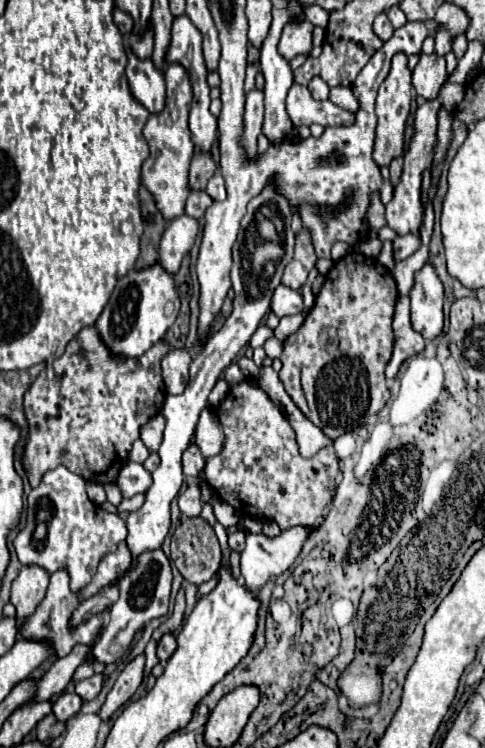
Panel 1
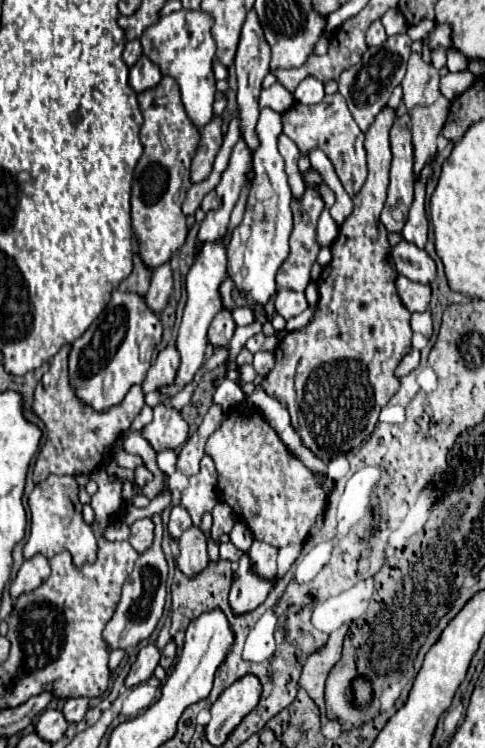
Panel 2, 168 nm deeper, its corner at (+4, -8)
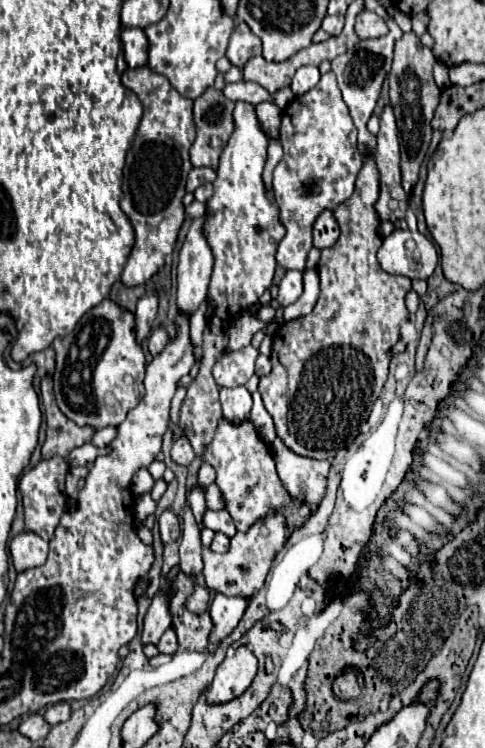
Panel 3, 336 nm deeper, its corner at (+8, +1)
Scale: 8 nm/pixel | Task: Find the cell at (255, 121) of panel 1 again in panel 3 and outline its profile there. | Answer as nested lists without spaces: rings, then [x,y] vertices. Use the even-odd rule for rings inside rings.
[[[208,213],[194,219],[180,249],[178,263],[178,309],[194,313],[208,295],[208,279],[212,275],[212,249],[204,239],[204,223]]]

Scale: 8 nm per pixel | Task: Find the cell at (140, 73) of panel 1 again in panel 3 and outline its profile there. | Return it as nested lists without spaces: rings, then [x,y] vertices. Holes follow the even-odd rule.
[[[122,27],[122,45],[128,67],[144,67],[148,65],[148,39],[142,29],[124,29]]]

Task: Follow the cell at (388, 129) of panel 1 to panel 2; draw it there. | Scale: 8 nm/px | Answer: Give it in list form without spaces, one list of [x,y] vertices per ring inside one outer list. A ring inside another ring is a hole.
[[[384,108],[366,132],[364,148],[368,158],[368,180],[360,194],[352,198],[354,210],[340,226],[338,238],[330,248],[332,262],[318,278],[318,292],[324,300],[318,300],[316,318],[304,330],[288,332],[282,338],[275,349],[275,366],[262,380],[264,392],[288,408],[292,428],[298,432],[302,444],[324,462],[360,448],[370,436],[380,410],[400,388],[400,378],[394,370],[408,354],[412,340],[410,312],[398,296],[398,274],[388,262],[388,232],[380,222],[388,190],[388,168],[392,162],[388,140],[392,120],[394,110]],[[346,300],[352,300],[352,304],[358,300],[362,312],[358,312],[354,304],[348,318],[340,318],[338,314],[342,312],[342,306],[346,306]]]

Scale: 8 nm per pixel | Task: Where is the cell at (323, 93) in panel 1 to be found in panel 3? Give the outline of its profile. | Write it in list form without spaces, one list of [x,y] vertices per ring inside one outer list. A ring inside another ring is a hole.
[[[308,65],[308,67],[300,67],[300,69],[296,71],[292,83],[290,83],[290,89],[292,89],[294,95],[304,95],[306,91],[314,89],[318,81],[320,81],[320,71],[318,71],[318,67],[310,67],[310,65]]]

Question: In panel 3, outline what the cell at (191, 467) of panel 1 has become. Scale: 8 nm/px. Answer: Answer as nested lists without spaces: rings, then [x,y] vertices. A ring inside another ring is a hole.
[[[182,435],[182,437],[178,437],[176,441],[174,441],[174,445],[172,445],[172,459],[178,463],[178,465],[190,465],[192,461],[194,461],[194,457],[196,457],[196,453],[192,451],[192,445],[188,443],[188,437],[186,435]]]

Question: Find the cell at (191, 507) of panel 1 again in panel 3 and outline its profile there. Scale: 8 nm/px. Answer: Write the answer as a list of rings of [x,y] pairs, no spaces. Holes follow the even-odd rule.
[[[166,509],[162,513],[162,517],[158,519],[160,523],[160,537],[162,537],[162,543],[170,543],[170,541],[176,541],[180,537],[180,519],[178,515],[172,511],[172,509]]]

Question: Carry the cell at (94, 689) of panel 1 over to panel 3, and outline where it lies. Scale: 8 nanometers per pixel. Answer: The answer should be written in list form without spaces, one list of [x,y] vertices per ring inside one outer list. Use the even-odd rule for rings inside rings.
[[[60,701],[60,703],[54,703],[50,705],[46,711],[44,711],[44,719],[50,723],[50,725],[56,725],[56,723],[62,723],[62,721],[68,721],[70,719],[70,705],[66,701]]]

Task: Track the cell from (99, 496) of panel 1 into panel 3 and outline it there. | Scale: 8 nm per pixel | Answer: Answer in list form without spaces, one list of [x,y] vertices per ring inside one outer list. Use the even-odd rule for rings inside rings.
[[[104,427],[104,429],[100,429],[100,431],[94,433],[94,437],[92,437],[92,445],[94,445],[94,447],[110,445],[114,437],[116,437],[116,427]]]

